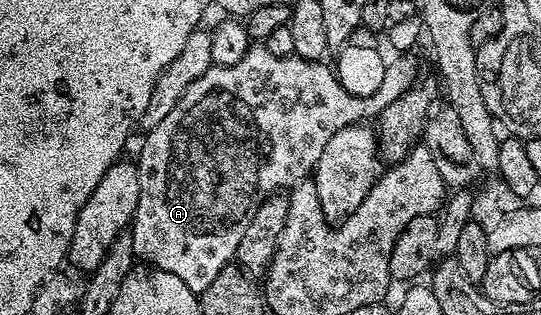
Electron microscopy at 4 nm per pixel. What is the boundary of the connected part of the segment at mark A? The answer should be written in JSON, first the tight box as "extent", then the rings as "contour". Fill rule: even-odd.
{"extent":[129,47,388,295],"contour":[[[266,47],[248,48],[246,55],[232,65],[212,64],[211,68],[205,71],[205,75],[201,75],[201,79],[189,83],[189,87],[181,95],[173,109],[169,111],[169,115],[165,115],[165,119],[161,119],[161,123],[153,126],[150,130],[152,133],[148,135],[147,142],[143,145],[143,150],[140,151],[139,157],[137,156],[141,191],[137,199],[135,218],[132,219],[129,226],[129,234],[131,233],[129,242],[132,245],[134,256],[148,266],[161,271],[169,271],[169,275],[177,275],[177,279],[181,279],[181,283],[185,283],[185,287],[189,287],[189,291],[193,291],[197,295],[203,293],[205,287],[209,287],[209,283],[213,283],[213,279],[217,279],[217,275],[221,273],[224,266],[236,260],[237,247],[241,243],[249,223],[255,218],[255,211],[259,204],[266,201],[276,191],[287,191],[295,187],[290,187],[290,185],[297,184],[306,173],[308,176],[314,170],[315,164],[321,159],[321,151],[325,151],[325,143],[329,143],[329,139],[333,139],[333,135],[337,135],[337,131],[362,122],[364,119],[371,119],[367,117],[374,118],[381,114],[387,102],[388,98],[383,95],[355,98],[352,93],[345,91],[345,87],[341,87],[339,78],[336,77],[335,70],[330,64],[323,61],[307,61],[296,55],[278,57],[270,53]]]}

